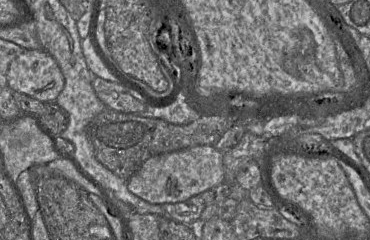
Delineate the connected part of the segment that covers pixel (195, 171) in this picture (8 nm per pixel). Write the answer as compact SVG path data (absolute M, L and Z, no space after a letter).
M197 145L154 155L127 182L128 190L148 203L183 202L224 182L223 152L214 145Z

